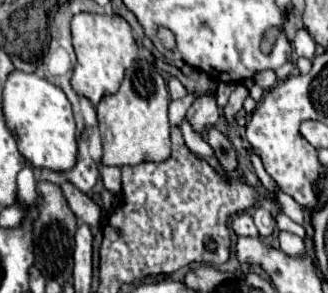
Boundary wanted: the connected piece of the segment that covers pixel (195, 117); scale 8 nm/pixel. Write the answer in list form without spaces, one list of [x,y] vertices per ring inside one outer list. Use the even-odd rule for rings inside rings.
[[[203,93],[187,111],[187,119],[197,133],[203,133],[213,121],[219,121],[219,105],[215,93]]]

